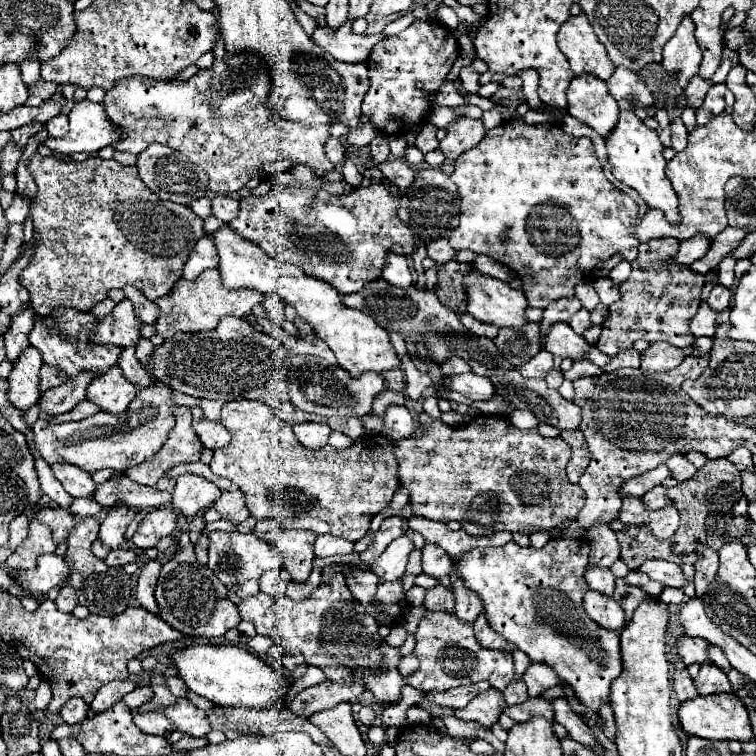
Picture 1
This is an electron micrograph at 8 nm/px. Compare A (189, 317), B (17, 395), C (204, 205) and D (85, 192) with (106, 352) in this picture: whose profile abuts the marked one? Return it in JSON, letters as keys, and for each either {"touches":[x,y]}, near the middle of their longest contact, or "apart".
{"A":"apart","B":{"touches":[40,353]},"C":"apart","D":{"touches":[66,306]}}

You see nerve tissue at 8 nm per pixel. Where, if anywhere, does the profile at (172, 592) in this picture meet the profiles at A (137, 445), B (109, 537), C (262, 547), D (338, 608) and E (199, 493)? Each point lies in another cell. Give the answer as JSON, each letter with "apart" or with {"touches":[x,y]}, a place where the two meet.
{"A":"apart","B":"apart","C":{"touches":[216,577]},"D":{"touches":[239,612]},"E":"apart"}

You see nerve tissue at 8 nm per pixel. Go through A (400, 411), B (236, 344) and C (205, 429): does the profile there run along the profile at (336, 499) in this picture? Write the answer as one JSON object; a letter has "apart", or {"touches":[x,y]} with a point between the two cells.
{"A":{"touches":[388,437]},"B":{"touches":[273,412]},"C":{"touches":[228,432]}}

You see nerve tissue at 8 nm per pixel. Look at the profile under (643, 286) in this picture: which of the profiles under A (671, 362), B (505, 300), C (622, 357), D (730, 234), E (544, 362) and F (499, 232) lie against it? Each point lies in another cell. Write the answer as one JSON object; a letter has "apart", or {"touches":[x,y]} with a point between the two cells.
{"A":{"touches":[670,344]},"B":"apart","C":{"touches":[622,350]},"D":{"touches":[694,271]},"E":"apart","F":{"touches":[637,253]}}

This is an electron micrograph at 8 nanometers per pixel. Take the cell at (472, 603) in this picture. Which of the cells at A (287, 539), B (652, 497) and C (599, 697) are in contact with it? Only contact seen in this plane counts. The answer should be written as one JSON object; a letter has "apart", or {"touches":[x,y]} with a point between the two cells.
{"A":"apart","B":"apart","C":{"touches":[468,587]}}

